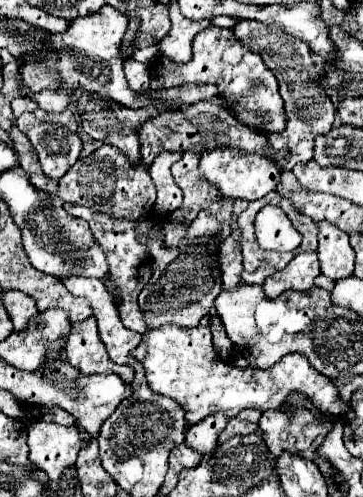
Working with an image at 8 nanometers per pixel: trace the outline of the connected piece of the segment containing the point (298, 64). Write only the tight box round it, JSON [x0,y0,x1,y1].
[231,19,335,171]

